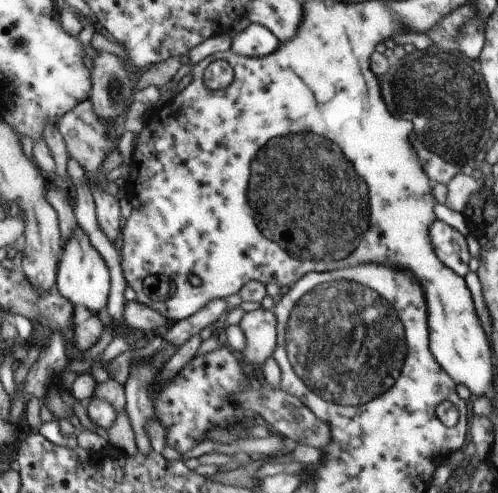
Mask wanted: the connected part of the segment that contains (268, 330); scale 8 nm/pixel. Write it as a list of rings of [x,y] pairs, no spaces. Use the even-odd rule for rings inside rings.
[[[260,307],[245,312],[238,322],[246,339],[245,348],[241,351],[244,363],[261,365],[271,355],[271,351],[274,351],[277,337],[273,314]]]

